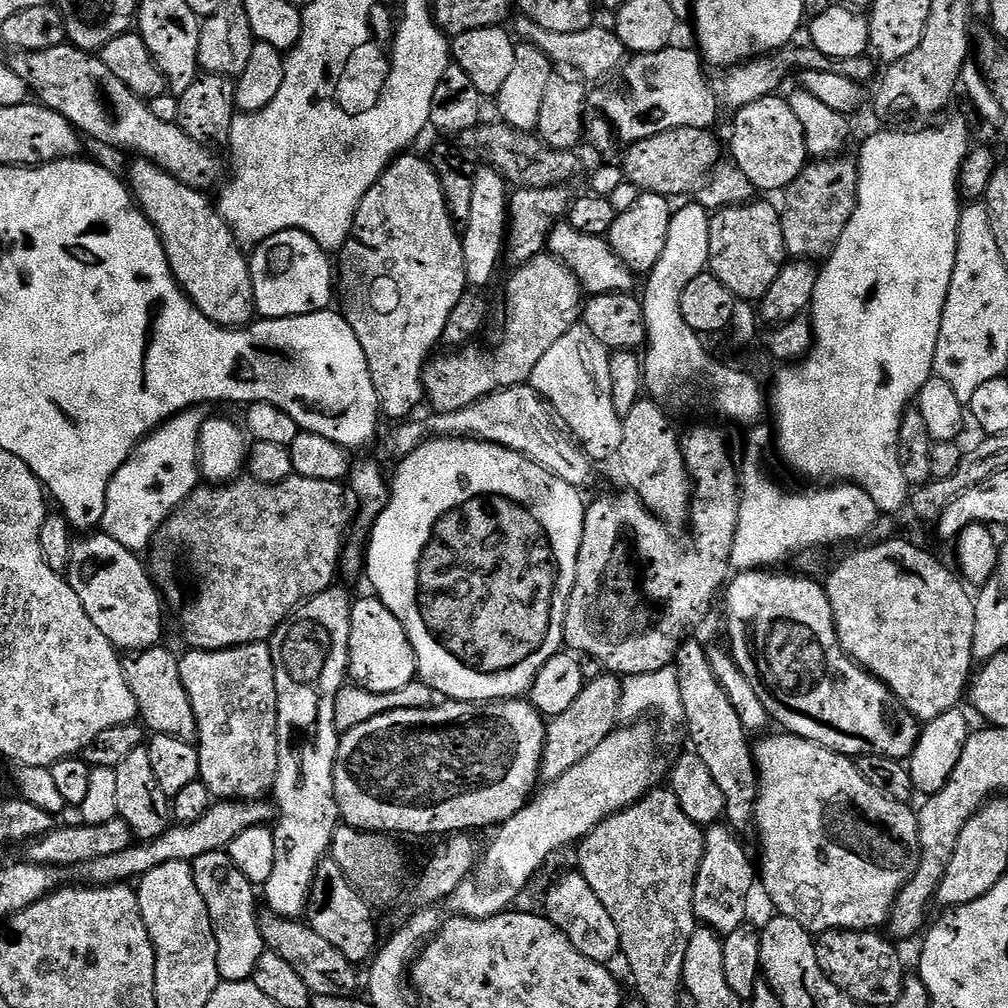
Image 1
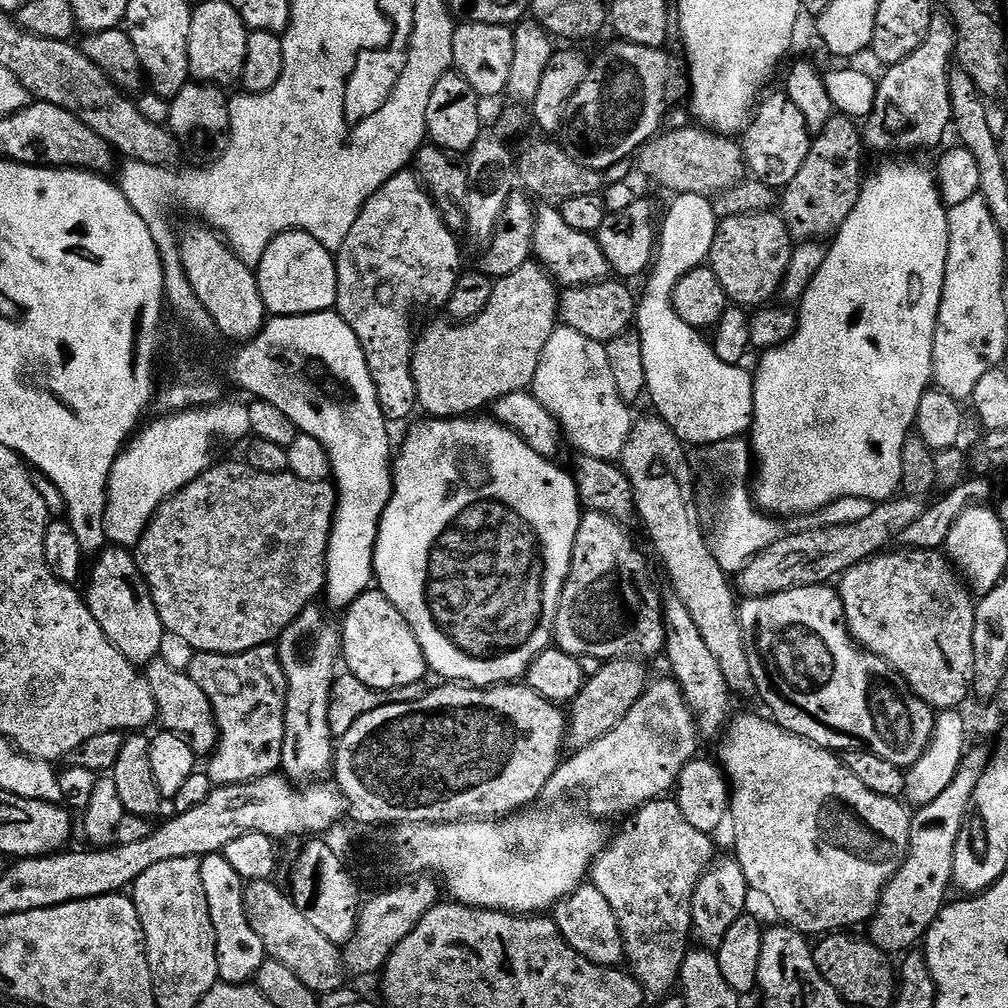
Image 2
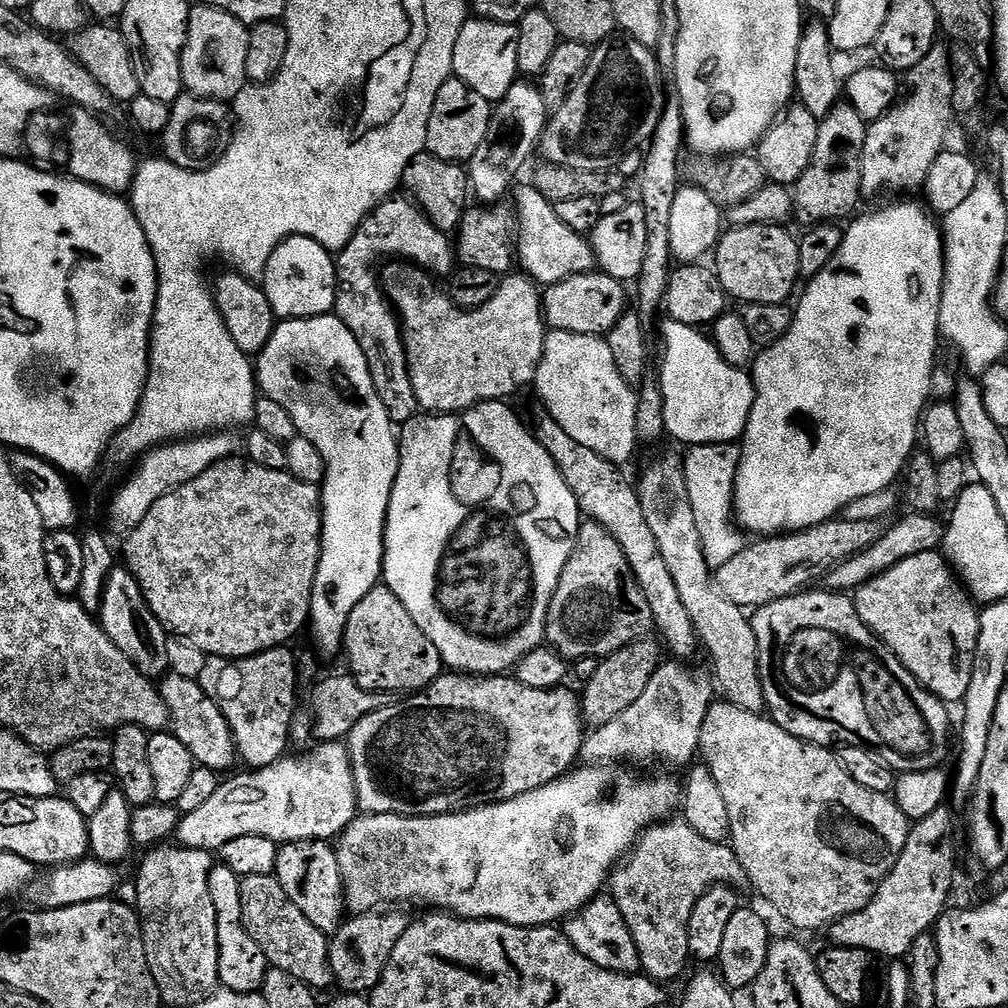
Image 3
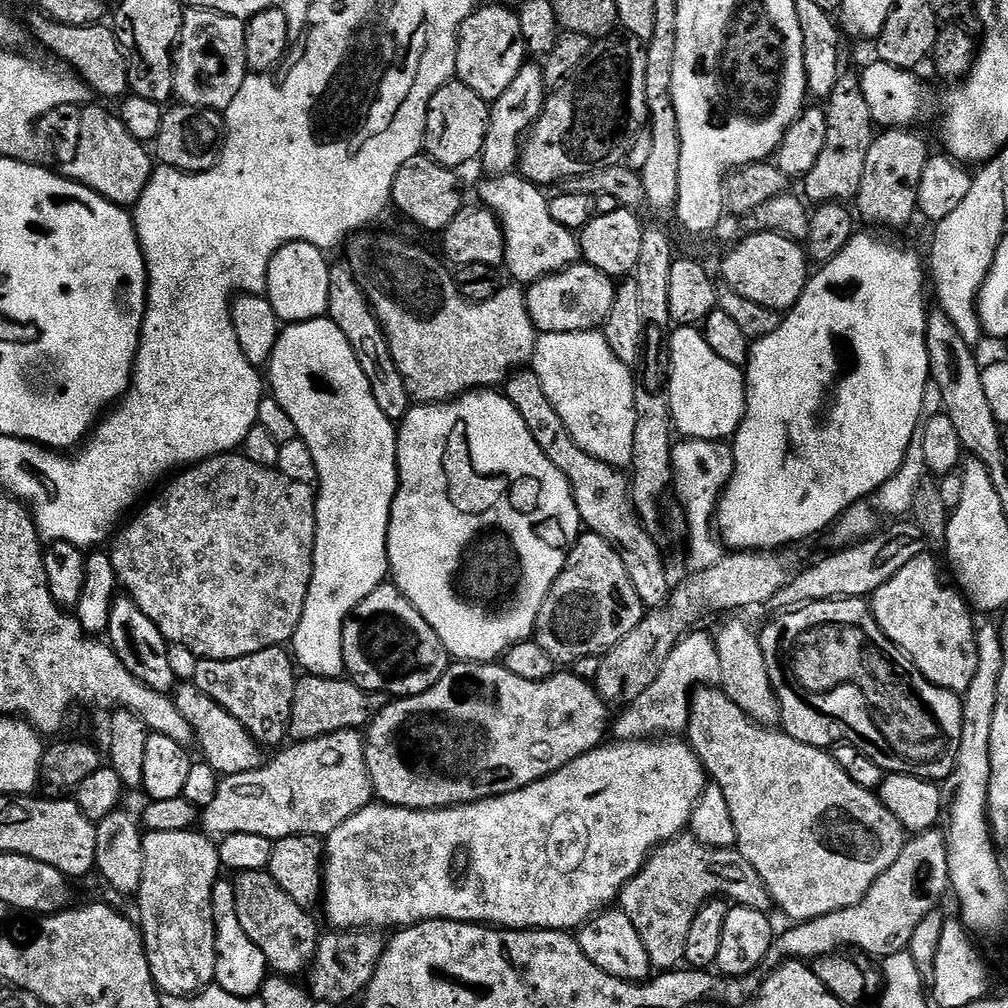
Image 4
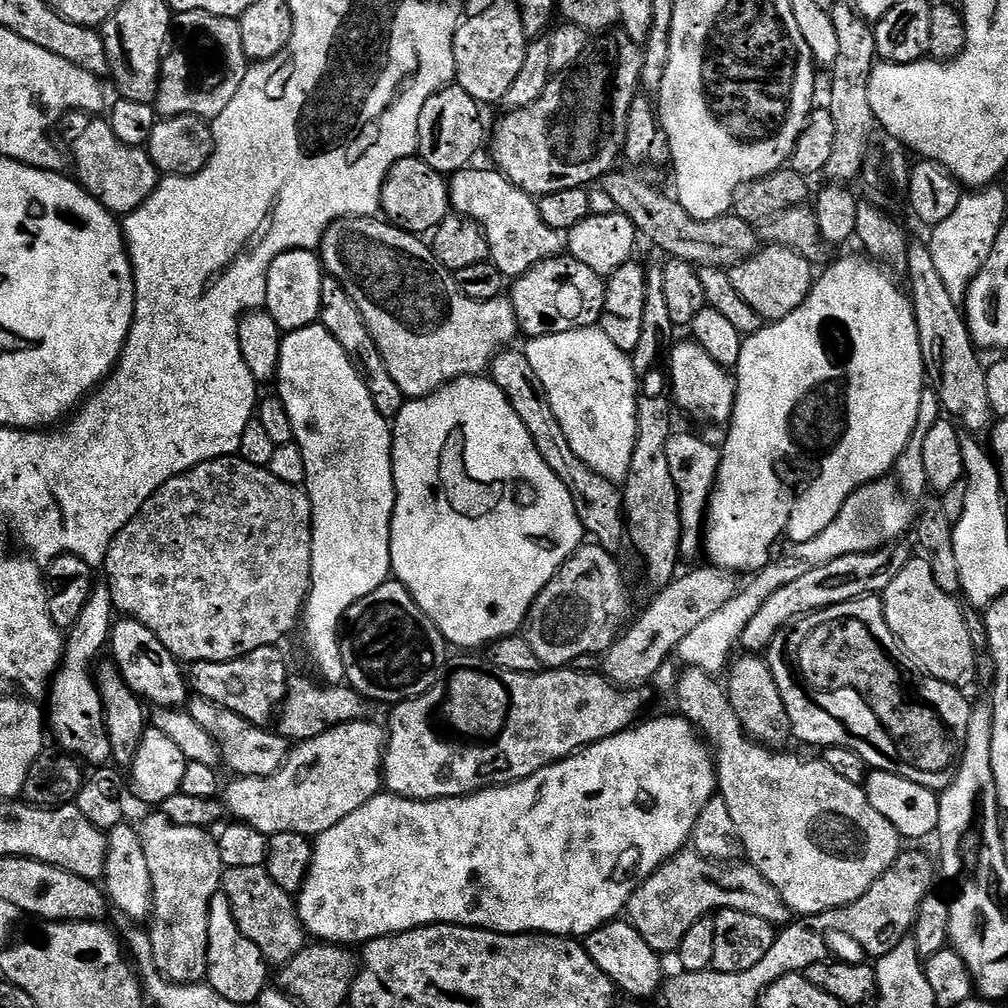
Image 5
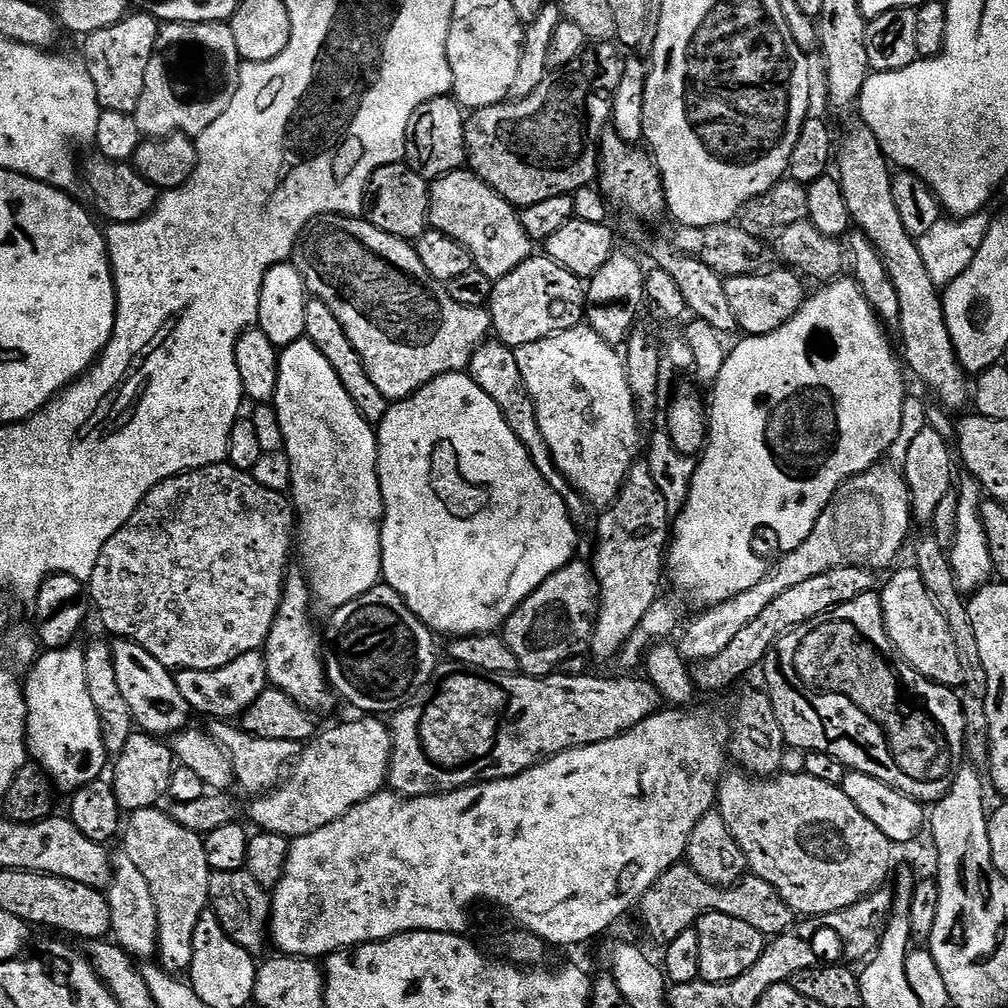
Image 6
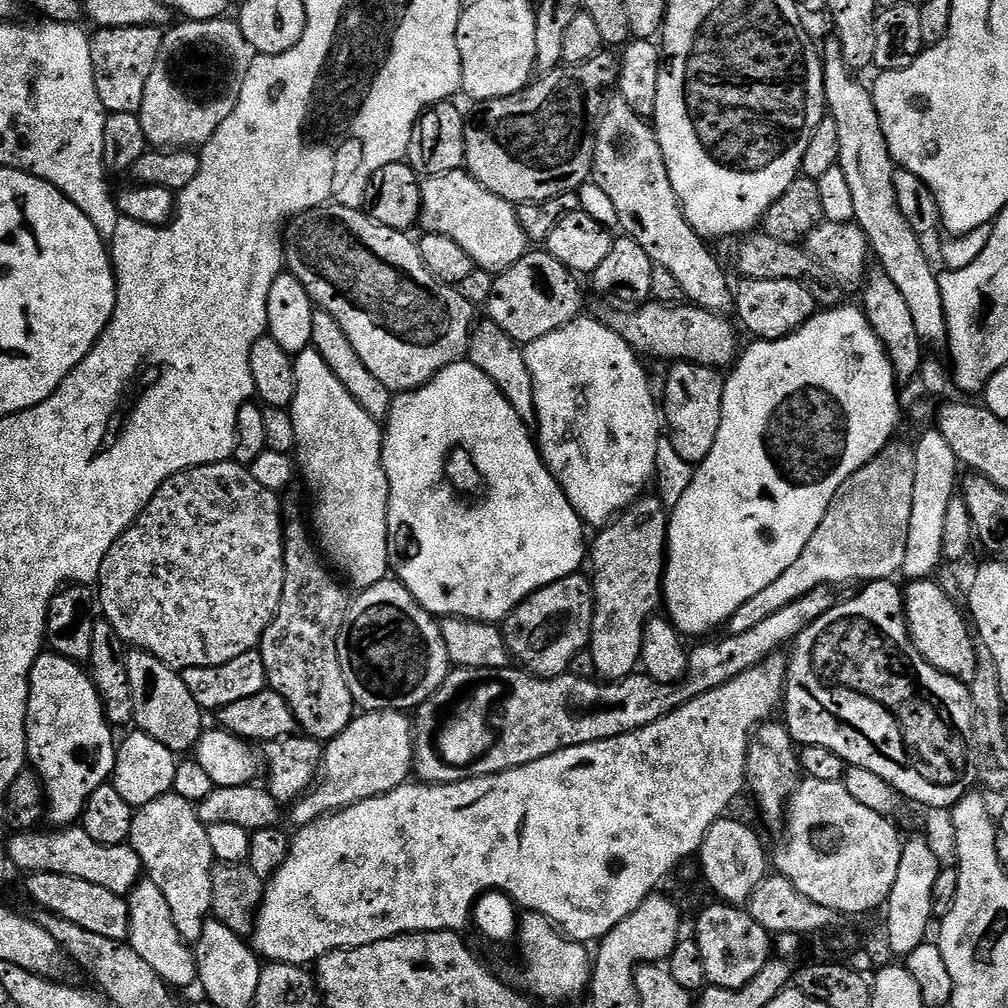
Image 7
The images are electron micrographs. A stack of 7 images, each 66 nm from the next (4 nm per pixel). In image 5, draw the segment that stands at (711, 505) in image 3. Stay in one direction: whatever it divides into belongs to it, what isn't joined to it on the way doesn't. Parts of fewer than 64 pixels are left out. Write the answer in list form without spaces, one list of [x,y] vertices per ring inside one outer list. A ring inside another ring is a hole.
[[[674,432],[666,444],[666,459],[670,476],[676,490],[681,518],[680,560],[683,563],[694,561],[701,555],[704,537],[704,515],[707,502],[720,469],[721,449],[686,432]]]

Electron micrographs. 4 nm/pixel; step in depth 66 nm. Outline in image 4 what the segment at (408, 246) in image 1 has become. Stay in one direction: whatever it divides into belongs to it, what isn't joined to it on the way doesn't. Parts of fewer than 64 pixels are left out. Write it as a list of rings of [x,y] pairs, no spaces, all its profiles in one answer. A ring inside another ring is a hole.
[[[332,266],[329,267],[328,273],[330,274],[330,298],[328,299],[327,319],[333,320],[338,326],[338,330],[342,330],[342,334],[346,334],[352,348],[361,353],[369,352],[369,361],[367,360],[367,363],[364,364],[364,373],[372,381],[372,389],[376,395],[378,406],[382,406],[382,414],[386,414],[386,418],[399,422],[408,413],[410,397],[406,386],[397,376],[396,369],[392,367],[391,363],[384,361],[383,364],[380,361],[379,352],[382,352],[380,322],[372,312],[368,301],[364,299],[364,291],[358,286],[351,268]]]

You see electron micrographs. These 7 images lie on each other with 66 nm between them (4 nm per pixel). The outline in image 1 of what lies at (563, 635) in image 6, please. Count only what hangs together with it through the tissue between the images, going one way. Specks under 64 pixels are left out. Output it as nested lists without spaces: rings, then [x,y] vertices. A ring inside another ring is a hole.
[[[716,428],[690,429],[688,432],[688,437],[686,437],[684,440],[684,464],[686,467],[688,467],[689,474],[692,475],[693,481],[691,480],[691,483],[694,485],[690,492],[690,529],[692,528],[692,541],[689,542],[688,549],[684,549],[683,546],[680,545],[678,541],[676,541],[676,536],[674,533],[672,533],[675,531],[673,531],[673,529],[669,527],[669,525],[662,523],[658,519],[658,517],[653,514],[653,512],[651,512],[651,510],[645,504],[643,504],[643,502],[640,501],[634,493],[630,491],[621,490],[621,492],[618,493],[617,496],[604,496],[601,498],[601,500],[594,501],[593,504],[591,501],[591,503],[589,503],[584,509],[584,529],[582,530],[580,549],[578,550],[578,566],[576,567],[576,573],[574,574],[574,590],[572,591],[572,593],[570,594],[570,598],[568,599],[568,605],[566,606],[566,618],[564,619],[564,644],[567,645],[567,647],[571,649],[573,653],[579,654],[580,656],[592,656],[594,659],[600,661],[600,663],[605,669],[607,669],[609,673],[613,673],[620,678],[650,674],[652,671],[662,670],[664,667],[671,665],[673,661],[675,661],[676,651],[680,649],[680,645],[684,643],[686,637],[689,635],[689,633],[691,633],[688,631],[690,631],[691,628],[695,626],[695,624],[700,624],[703,622],[704,619],[707,618],[708,610],[712,606],[712,599],[715,598],[716,594],[718,596],[721,593],[721,590],[725,587],[726,581],[729,579],[730,576],[731,548],[734,544],[735,532],[738,530],[739,524],[741,485],[738,483],[737,465],[732,465],[732,456],[730,453],[728,453],[728,444],[726,441],[724,441],[723,434],[720,433],[719,430]]]

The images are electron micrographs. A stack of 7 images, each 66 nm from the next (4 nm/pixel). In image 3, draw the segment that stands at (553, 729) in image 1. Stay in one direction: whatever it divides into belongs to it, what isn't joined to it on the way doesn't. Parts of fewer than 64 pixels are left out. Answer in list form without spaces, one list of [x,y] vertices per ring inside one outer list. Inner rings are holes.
[[[642,638],[634,644],[628,644],[619,651],[612,652],[601,661],[591,680],[585,683],[585,692],[582,692],[580,697],[584,720],[589,727],[600,727],[610,722],[646,690],[662,662],[661,647],[658,644],[656,646],[651,640]]]

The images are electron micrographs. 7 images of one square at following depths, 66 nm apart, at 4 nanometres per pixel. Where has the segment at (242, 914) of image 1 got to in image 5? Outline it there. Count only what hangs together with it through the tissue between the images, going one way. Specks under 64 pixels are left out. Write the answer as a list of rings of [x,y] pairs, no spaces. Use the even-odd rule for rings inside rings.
[[[224,891],[217,892],[210,902],[210,914],[208,915],[208,975],[206,983],[213,988],[222,998],[230,1002],[238,1002],[242,1006],[255,1005],[269,987],[268,971],[270,965],[264,959],[262,950],[250,942],[238,930],[238,922],[234,922],[234,910],[230,910],[230,902]]]

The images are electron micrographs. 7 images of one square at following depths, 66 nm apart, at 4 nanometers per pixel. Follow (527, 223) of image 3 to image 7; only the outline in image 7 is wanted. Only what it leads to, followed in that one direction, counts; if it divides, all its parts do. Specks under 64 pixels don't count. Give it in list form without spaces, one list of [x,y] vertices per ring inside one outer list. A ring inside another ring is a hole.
[[[466,170],[427,177],[420,186],[420,206],[419,227],[424,227],[425,233],[454,238],[454,242],[470,254],[477,268],[499,274],[529,251],[530,241],[518,222],[515,207],[486,190],[486,186],[479,184]]]

